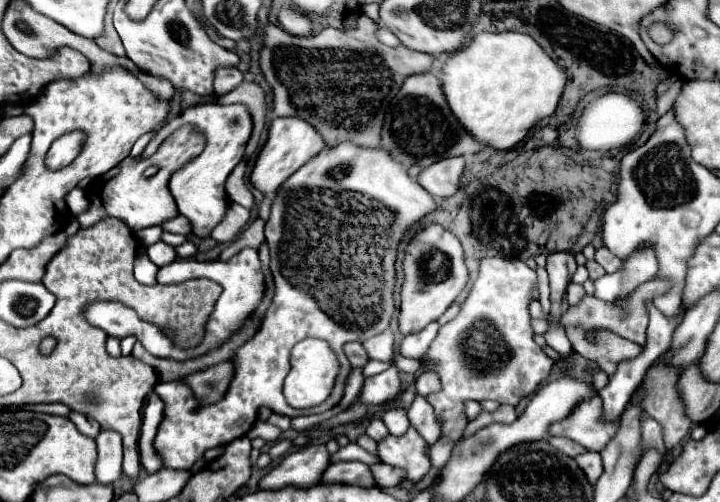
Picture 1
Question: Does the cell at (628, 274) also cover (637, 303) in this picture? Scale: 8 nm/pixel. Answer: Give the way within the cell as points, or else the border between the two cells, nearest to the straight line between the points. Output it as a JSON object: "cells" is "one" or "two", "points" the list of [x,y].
{"cells":"two","points":[[594,296],[600,299],[600,302],[613,304],[632,295],[642,284],[658,278]]}

